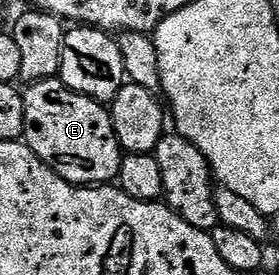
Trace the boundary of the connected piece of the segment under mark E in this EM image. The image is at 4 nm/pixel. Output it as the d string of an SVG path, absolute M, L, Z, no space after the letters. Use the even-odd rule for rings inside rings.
M60 77L48 78L42 82L34 82L24 91L25 96L25 137L26 146L29 146L35 156L39 156L63 180L75 186L95 186L109 184L116 179L123 151L119 140L115 136L113 119L110 111L94 98L77 94L68 90L61 83Z

